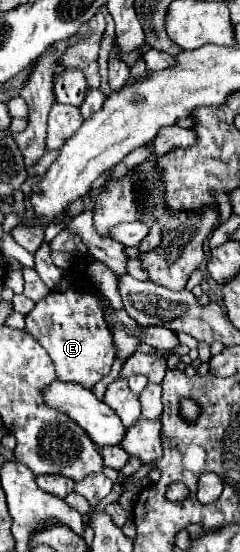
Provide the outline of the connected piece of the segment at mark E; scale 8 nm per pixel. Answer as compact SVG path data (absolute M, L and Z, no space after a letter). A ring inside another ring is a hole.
M85 272L77 274L77 280L85 284L85 290L81 288L67 288L63 292L49 292L43 300L35 304L35 308L25 316L25 330L35 336L35 340L47 350L49 358L55 364L57 378L63 382L75 382L85 388L93 388L95 382L99 382L103 376L109 374L111 364L115 362L115 346L107 330L105 322L105 310L111 306L109 300L91 284L91 280L85 276Z

